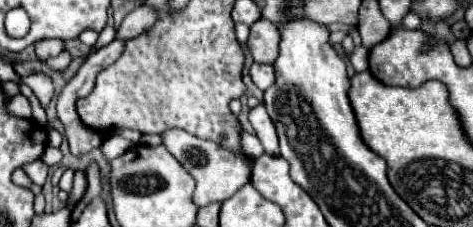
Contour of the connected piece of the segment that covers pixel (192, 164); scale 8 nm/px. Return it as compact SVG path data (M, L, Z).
M179 128L165 130L161 134L161 138L163 138L163 146L195 178L197 188L193 192L193 202L199 208L203 208L211 202L225 202L227 198L231 198L239 190L239 186L243 186L251 178L251 170L245 166L245 162L241 158L237 158L233 152L221 148L219 144L215 144L211 140L201 140L197 136L187 134L185 130L179 130Z

